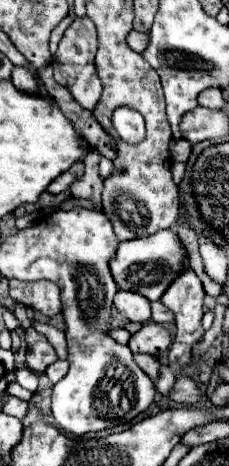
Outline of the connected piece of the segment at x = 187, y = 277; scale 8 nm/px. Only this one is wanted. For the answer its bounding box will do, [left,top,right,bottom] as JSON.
[162,266,204,366]

